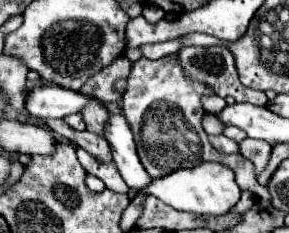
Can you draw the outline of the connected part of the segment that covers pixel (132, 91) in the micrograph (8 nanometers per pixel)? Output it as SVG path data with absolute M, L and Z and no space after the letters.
M168 55L156 61L138 59L136 63L132 63L132 71L128 75L128 89L122 97L122 107L124 107L124 117L134 133L134 141L144 169L152 175L152 179L158 179L182 167L196 167L202 161L218 161L228 165L236 173L240 189L248 189L260 199L270 201L268 189L258 185L254 177L254 165L250 165L248 159L244 159L240 153L236 155L218 153L210 145L208 135L200 125L204 115L200 103L202 95L214 95L214 91L202 83L190 81L182 73L176 55Z

